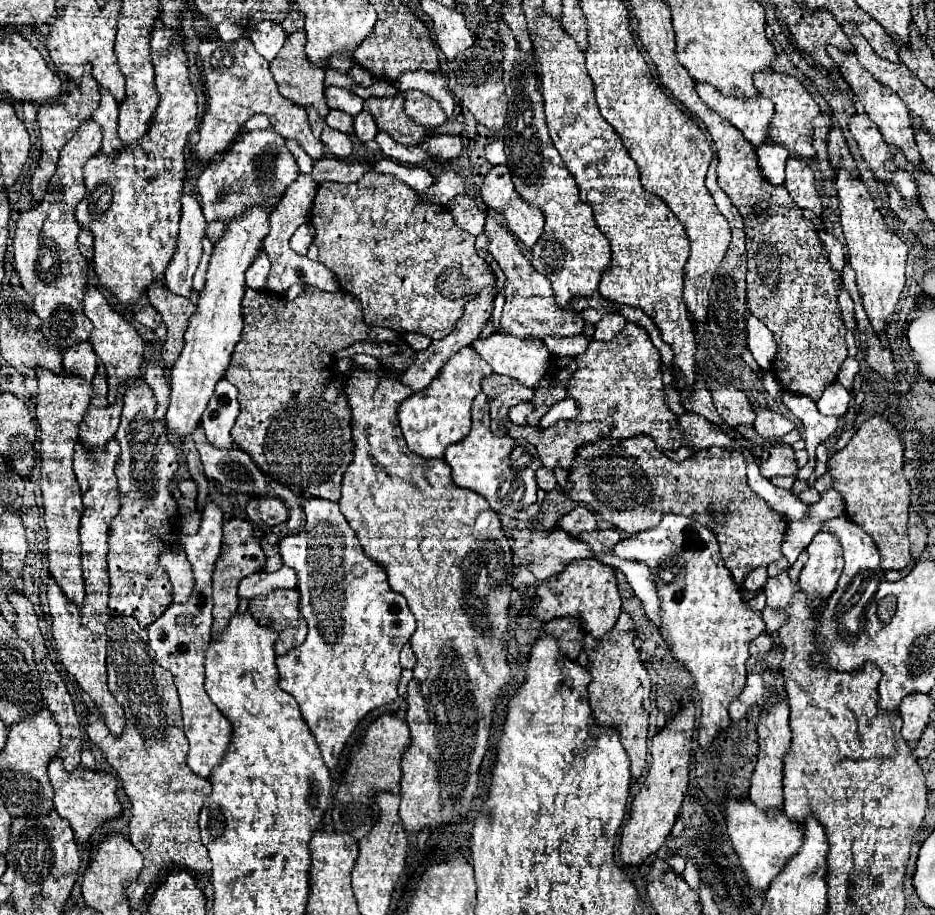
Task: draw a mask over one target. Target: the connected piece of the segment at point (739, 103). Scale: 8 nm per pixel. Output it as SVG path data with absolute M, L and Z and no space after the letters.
M697 84L697 94L711 110L715 110L729 124L733 124L751 146L761 148L765 144L771 120L775 116L775 106L771 100L763 96L755 100L723 98L717 94L715 88L707 84Z

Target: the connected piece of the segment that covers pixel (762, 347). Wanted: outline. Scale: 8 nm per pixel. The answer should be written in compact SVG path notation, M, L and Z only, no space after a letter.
M755 316L747 318L747 344L757 364L763 370L771 370L771 362L773 362L777 346L775 346L771 330L763 322L759 322Z

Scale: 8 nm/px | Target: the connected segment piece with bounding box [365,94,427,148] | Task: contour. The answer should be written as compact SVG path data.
M397 94L395 98L383 98L383 100L369 98L365 102L365 110L375 118L375 124L379 130L385 130L395 142L407 148L415 148L427 138L425 128L417 126L415 122L411 122L411 118L407 118L403 110L401 94Z

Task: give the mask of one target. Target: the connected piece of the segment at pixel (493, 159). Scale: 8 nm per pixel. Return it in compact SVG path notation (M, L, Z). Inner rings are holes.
M495 142L495 144L489 144L485 148L485 158L491 162L491 164L503 164L505 162L505 152L503 152L503 144L501 142Z

